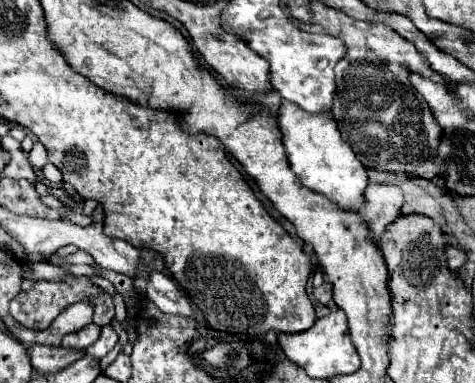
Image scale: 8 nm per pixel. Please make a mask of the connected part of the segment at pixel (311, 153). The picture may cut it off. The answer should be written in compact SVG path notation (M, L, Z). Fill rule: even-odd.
M283 100L279 108L279 128L283 134L283 146L287 150L289 166L301 180L301 184L313 192L327 196L335 206L349 212L359 212L365 204L365 188L367 188L367 170L357 160L355 152L343 142L335 120L331 114L311 116L303 112L299 106Z

